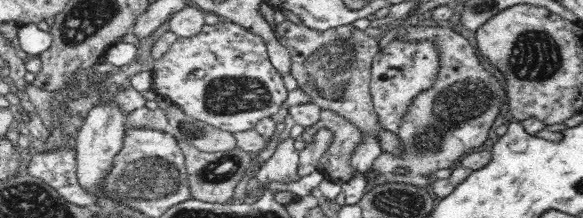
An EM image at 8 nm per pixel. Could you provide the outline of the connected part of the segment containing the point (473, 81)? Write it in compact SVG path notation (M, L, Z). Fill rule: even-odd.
M425 22L403 28L398 37L396 37L396 40L398 40L398 42L410 42L410 44L416 44L421 41L432 42L432 44L436 46L436 54L438 54L438 62L440 62L440 65L438 65L439 67L437 68L436 82L432 85L432 87L424 91L420 91L414 99L411 99L411 103L408 105L408 111L402 115L402 123L400 123L400 127L396 133L396 138L400 140L400 153L396 153L396 155L394 155L393 153L388 153L387 151L381 151L380 155L374 159L368 173L366 172L366 184L364 186L363 193L366 193L366 191L374 186L384 184L390 185L391 183L410 184L410 186L419 188L425 188L428 185L432 185L436 181L433 176L435 171L438 171L439 169L452 168L454 162L457 159L460 159L460 157L462 157L468 149L480 147L480 145L484 145L484 143L486 143L488 137L491 136L489 133L491 133L490 129L492 129L492 123L494 119L496 119L496 116L500 115L500 107L504 107L504 103L506 103L506 87L504 87L504 83L500 83L500 79L496 79L496 75L490 75L490 73L484 69L482 63L480 63L480 59L478 59L478 55L476 55L476 49L472 47L472 39L468 39L468 35L461 35L460 31L452 30L452 28L448 27L446 24L430 25ZM400 168L405 169L405 173L399 174L396 172L396 169Z

